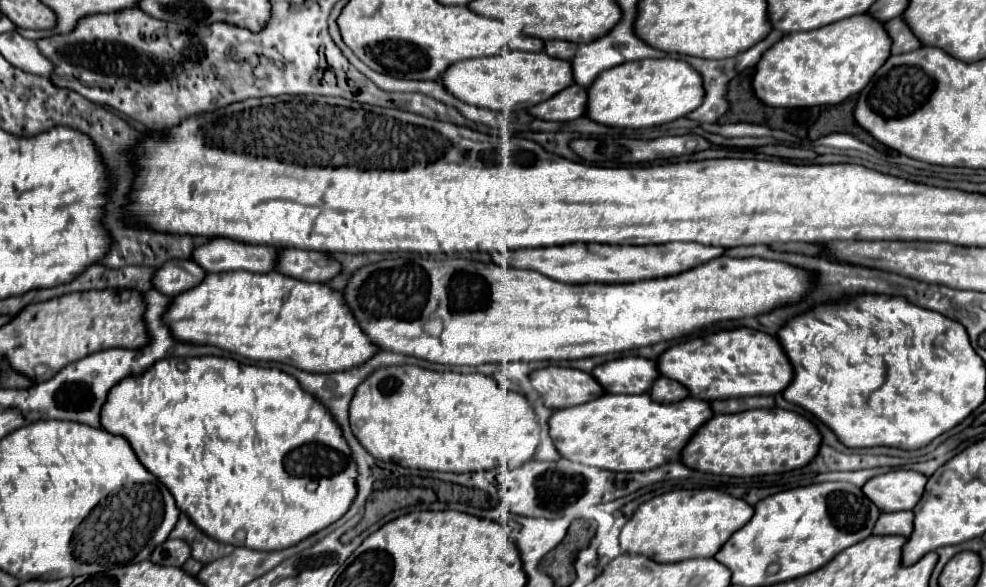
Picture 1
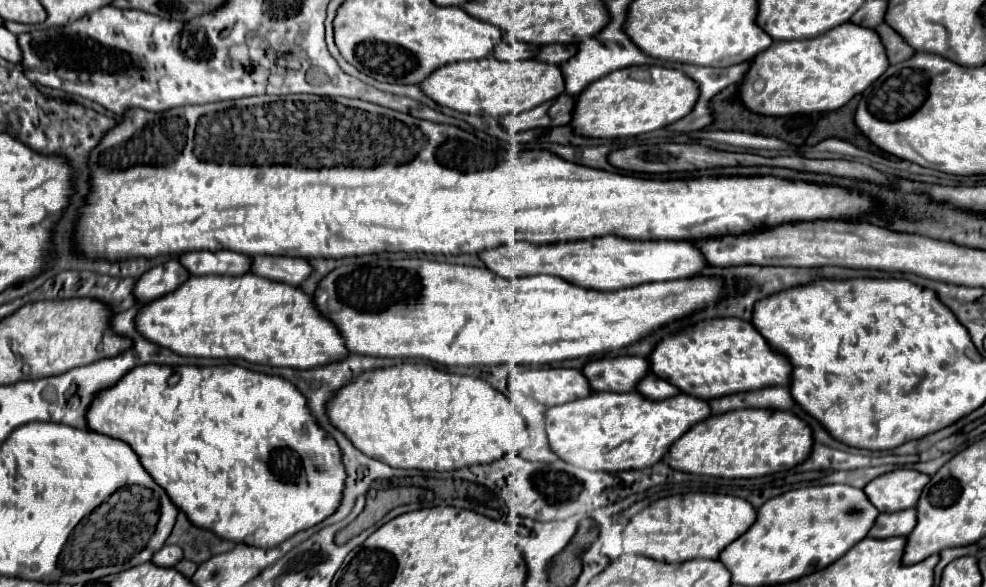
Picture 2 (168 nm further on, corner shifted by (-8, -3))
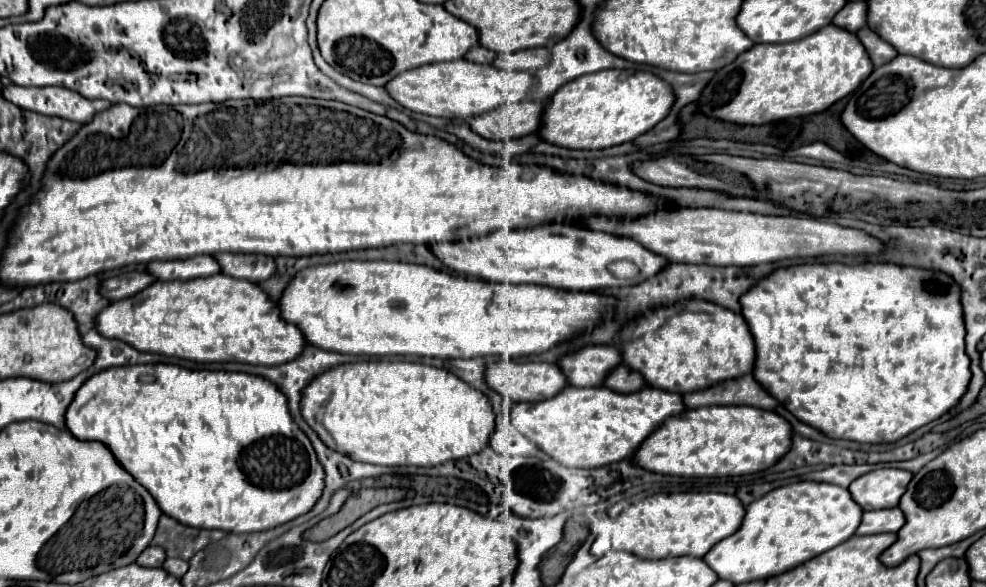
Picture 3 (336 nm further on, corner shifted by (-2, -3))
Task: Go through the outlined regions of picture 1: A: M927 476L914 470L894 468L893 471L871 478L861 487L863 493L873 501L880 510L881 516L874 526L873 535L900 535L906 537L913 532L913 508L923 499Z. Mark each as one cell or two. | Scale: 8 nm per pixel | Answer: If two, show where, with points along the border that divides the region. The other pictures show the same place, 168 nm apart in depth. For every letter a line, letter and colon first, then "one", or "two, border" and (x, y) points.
A: two, border (912, 511), (898, 510), (881, 513)

